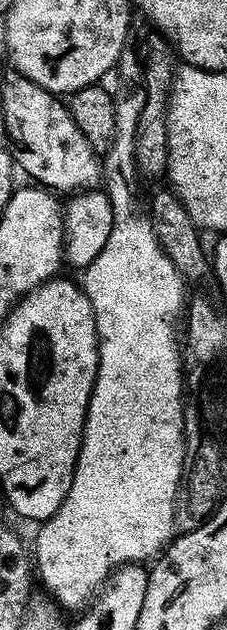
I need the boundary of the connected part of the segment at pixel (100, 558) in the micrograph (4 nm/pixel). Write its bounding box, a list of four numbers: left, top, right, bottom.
[35,50,186,609]

